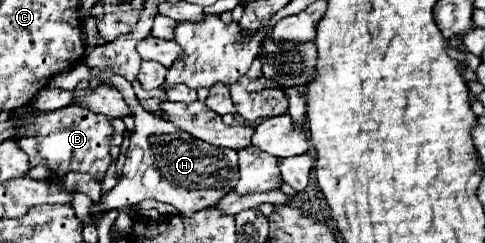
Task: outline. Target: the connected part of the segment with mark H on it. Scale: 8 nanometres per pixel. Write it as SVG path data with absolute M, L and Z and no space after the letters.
M92 68L90 78L98 78L100 84L114 86L126 98L126 102L130 102L130 110L134 110L136 122L136 132L130 134L130 146L126 150L124 176L106 196L102 196L102 200L96 206L102 206L102 210L108 212L152 198L158 202L172 204L184 216L192 216L202 208L214 206L230 190L236 188L240 180L236 150L210 146L208 142L202 142L192 134L178 130L172 122L148 114L144 108L140 108L132 84L110 70Z

